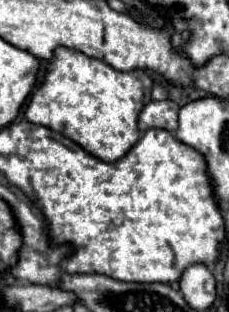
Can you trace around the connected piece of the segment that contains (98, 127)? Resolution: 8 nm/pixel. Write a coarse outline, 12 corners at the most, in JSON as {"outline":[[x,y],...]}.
{"outline":[[58,48],[26,118],[120,160],[152,78]]}

